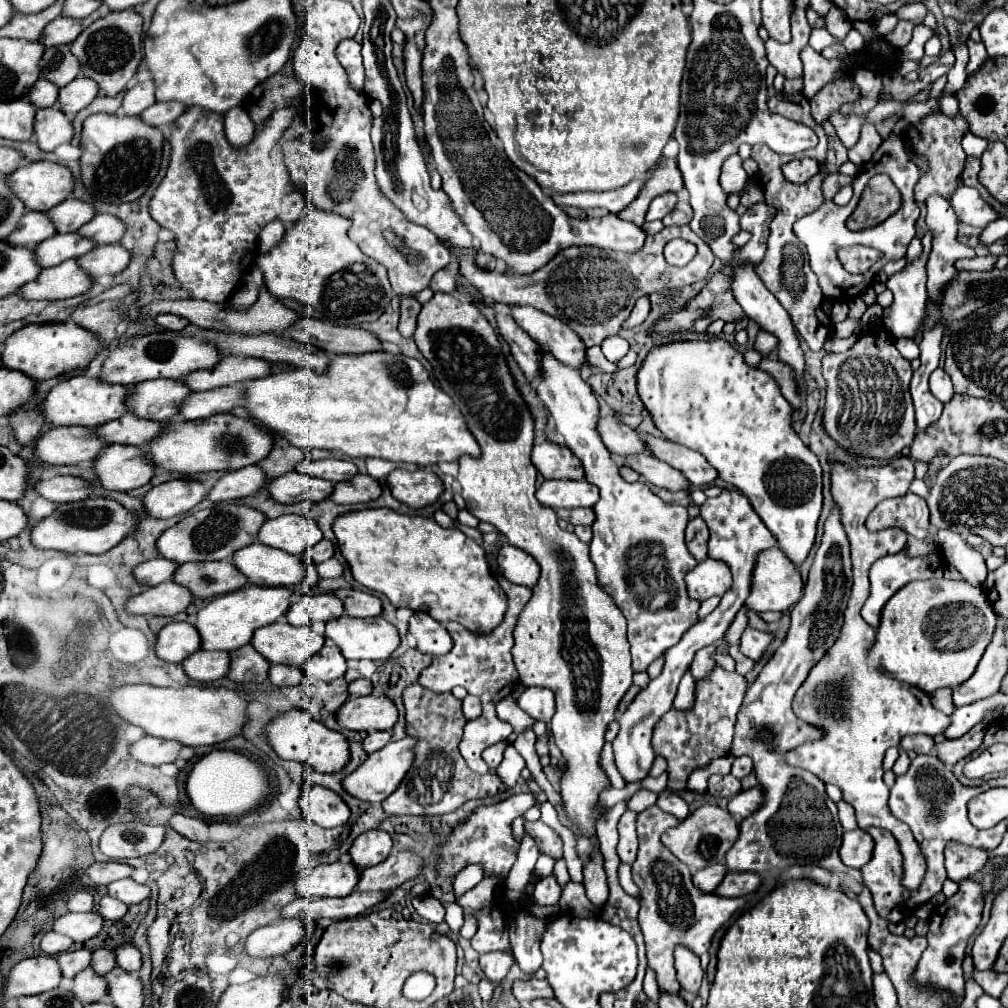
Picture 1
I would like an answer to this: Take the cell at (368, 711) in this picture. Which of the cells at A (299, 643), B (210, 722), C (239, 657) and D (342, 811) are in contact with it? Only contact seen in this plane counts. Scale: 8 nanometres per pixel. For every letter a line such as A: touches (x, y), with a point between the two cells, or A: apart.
A: apart
B: apart
C: apart
D: apart

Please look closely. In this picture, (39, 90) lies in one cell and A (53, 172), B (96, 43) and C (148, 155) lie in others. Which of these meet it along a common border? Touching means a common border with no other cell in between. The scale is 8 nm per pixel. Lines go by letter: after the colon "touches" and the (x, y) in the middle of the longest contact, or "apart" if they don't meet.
A: apart
B: apart
C: apart

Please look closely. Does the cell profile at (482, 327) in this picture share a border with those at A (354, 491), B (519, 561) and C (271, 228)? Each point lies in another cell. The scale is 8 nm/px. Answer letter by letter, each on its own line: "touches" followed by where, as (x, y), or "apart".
A: apart
B: touches (531, 556)
C: apart

